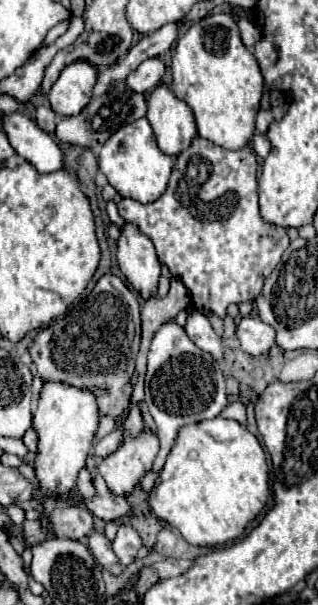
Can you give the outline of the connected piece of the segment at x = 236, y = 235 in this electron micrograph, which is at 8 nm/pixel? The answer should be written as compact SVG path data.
M195 137L191 147L175 159L169 187L157 201L141 205L139 201L123 199L119 203L119 215L127 223L135 223L135 227L153 241L159 261L167 265L173 277L183 281L193 305L203 313L217 313L219 317L225 317L231 303L255 301L259 291L263 291L267 275L275 271L283 251L289 247L287 231L277 229L259 217L255 151L251 147L229 151L201 137Z

